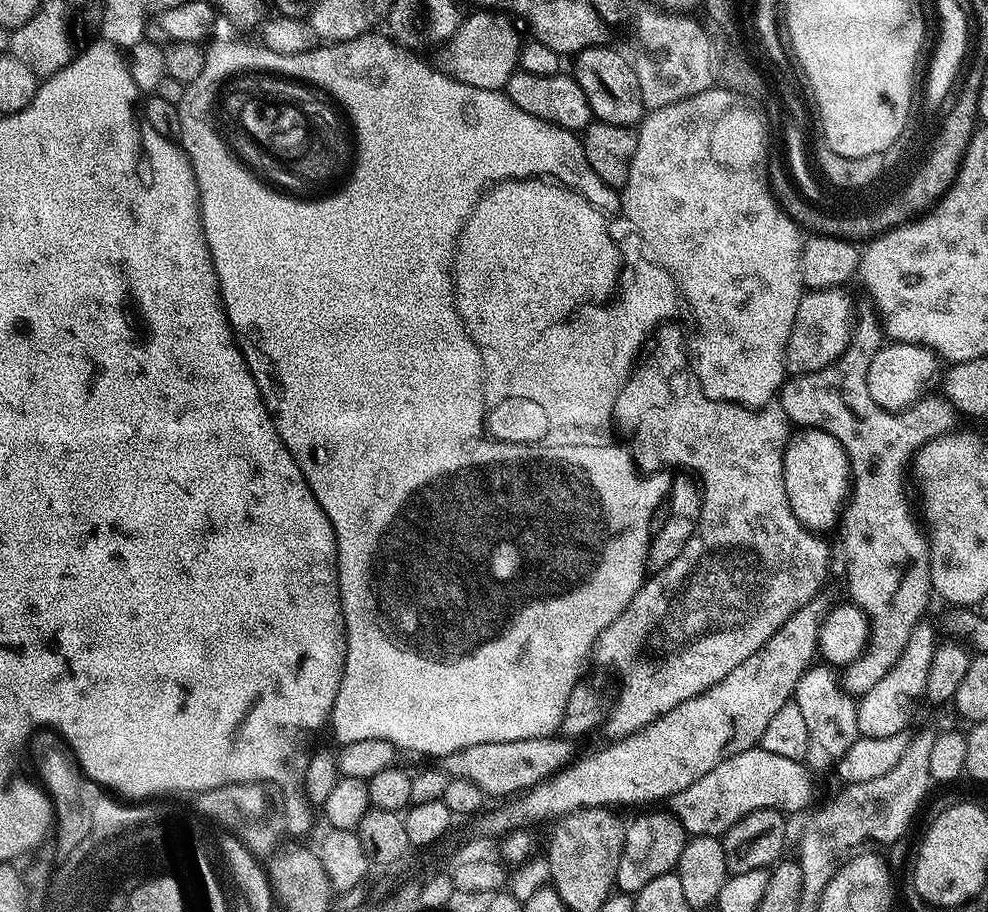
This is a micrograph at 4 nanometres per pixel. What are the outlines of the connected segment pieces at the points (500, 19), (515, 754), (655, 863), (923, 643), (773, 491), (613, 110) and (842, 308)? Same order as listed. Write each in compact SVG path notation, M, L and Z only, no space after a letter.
M476 10L473 16L465 15L460 28L443 45L442 71L466 86L478 86L482 90L495 92L503 90L520 62L522 37L516 33L511 22L507 15L492 10Z
M564 734L522 738L510 742L482 742L466 746L462 750L454 750L449 756L443 757L442 767L449 777L457 776L474 782L483 790L485 797L512 798L568 767L574 759L572 744L573 741Z
M644 810L640 817L633 824L629 823L624 830L624 849L622 850L622 858L618 866L618 874L616 875L616 888L624 894L635 894L642 890L642 886L646 886L646 882L654 882L654 878L658 878L662 874L673 871L677 862L680 861L680 855L684 849L684 845L688 843L690 837L684 828L680 825L680 820L673 815L671 811L652 812L656 810Z
M928 622L917 624L910 634L906 650L902 650L902 658L898 658L898 662L890 666L889 672L882 674L882 679L865 696L859 697L856 713L860 736L890 738L890 734L898 734L909 727L907 724L912 720L912 711L915 710L916 703L921 703L937 643L938 637Z
M691 372L678 374L678 378L674 378L670 382L670 388L676 396L670 397L665 404L657 403L642 418L642 422L639 423L631 437L632 459L635 460L637 469L644 474L659 472L663 468L668 470L680 468L676 470L700 472L701 477L699 476L699 479L702 481L704 505L702 506L700 521L690 538L690 542L686 542L686 546L682 546L682 554L678 554L678 558L674 558L674 562L670 562L670 566L655 569L645 579L644 584L638 590L638 594L634 594L630 606L626 606L626 610L622 610L622 614L618 614L618 618L614 618L614 622L610 622L610 626L606 626L606 630L602 630L602 634L597 638L594 645L595 655L597 657L599 655L605 656L606 659L613 660L620 667L620 676L624 679L624 689L620 692L620 701L614 704L610 712L613 732L611 735L616 738L629 736L631 732L637 732L639 728L644 728L650 722L654 722L662 714L674 710L674 706L694 698L698 693L705 692L710 686L714 686L722 678L726 678L726 674L730 674L730 670L734 670L734 666L742 666L742 662L746 662L746 658L750 658L750 654L754 654L754 650L762 647L797 610L817 599L818 593L816 591L823 586L824 579L828 576L827 546L820 541L823 539L817 533L805 528L798 522L798 518L794 514L794 510L790 510L790 502L786 498L784 452L788 448L790 439L790 431L788 432L790 421L779 403L766 404L762 408L748 408L744 404L732 404L728 400L715 400L701 390L695 375Z
M612 46L587 48L575 53L574 60L574 75L578 86L582 86L582 94L586 94L586 102L590 102L593 117L601 124L639 125L646 115L646 109L633 61L615 52Z
M843 287L805 291L794 318L788 348L784 351L784 367L789 373L803 374L822 370L848 349L854 329L854 312L852 316L852 300L844 291Z

